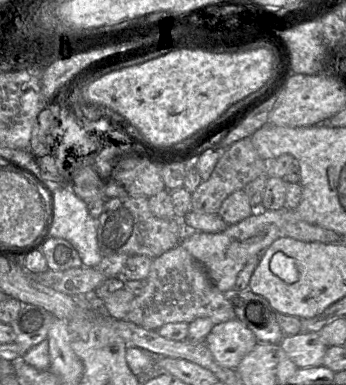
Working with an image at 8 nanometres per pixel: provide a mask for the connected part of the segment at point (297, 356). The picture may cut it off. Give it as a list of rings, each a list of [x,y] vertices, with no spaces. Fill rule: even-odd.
[[[316,332],[284,336],[280,346],[298,368],[321,366],[328,348]]]

